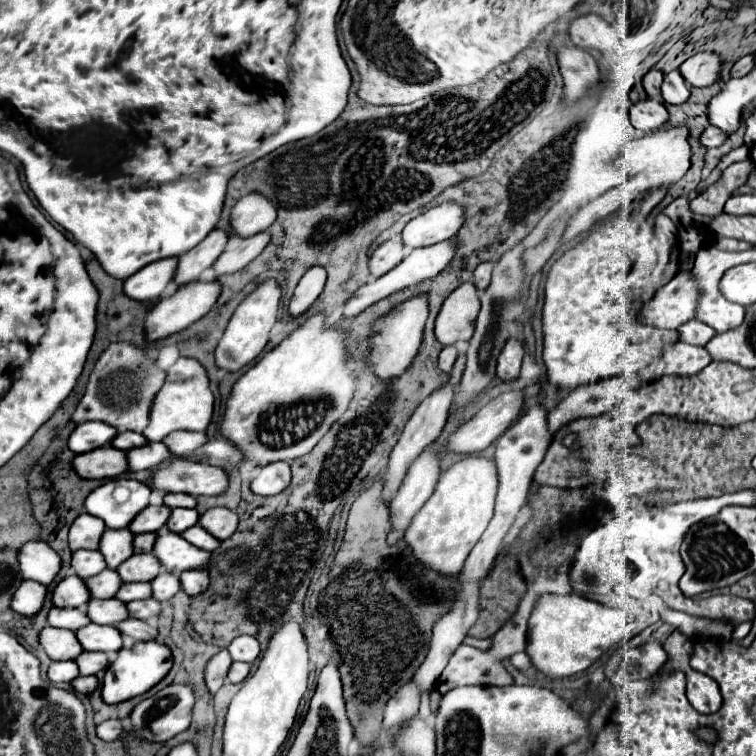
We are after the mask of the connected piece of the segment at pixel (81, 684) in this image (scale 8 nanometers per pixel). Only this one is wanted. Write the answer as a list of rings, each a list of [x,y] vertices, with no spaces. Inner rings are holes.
[[[79,676],[79,678],[75,678],[75,682],[73,682],[75,692],[87,694],[87,696],[93,694],[93,692],[97,690],[97,686],[99,686],[99,682],[97,682],[95,676]]]

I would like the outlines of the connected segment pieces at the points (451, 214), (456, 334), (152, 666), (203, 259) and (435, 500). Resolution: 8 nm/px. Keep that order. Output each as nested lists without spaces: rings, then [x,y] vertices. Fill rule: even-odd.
[[[443,202],[413,218],[403,230],[403,242],[409,248],[431,246],[453,238],[465,222],[465,208],[457,202]]]
[[[471,282],[459,286],[447,296],[435,320],[437,340],[443,346],[455,344],[459,340],[469,340],[473,336],[477,314],[479,314],[477,288]]]
[[[137,642],[133,648],[129,650],[119,650],[117,658],[109,664],[105,678],[103,678],[103,700],[107,704],[119,704],[125,702],[129,698],[135,698],[139,694],[145,694],[147,690],[151,690],[157,682],[161,682],[167,672],[173,666],[173,654],[165,644],[159,642]]]
[[[215,228],[211,234],[207,234],[207,238],[203,242],[199,242],[199,246],[195,246],[195,250],[189,250],[187,254],[183,254],[179,258],[175,284],[183,286],[187,282],[197,280],[199,274],[205,268],[213,266],[215,260],[221,256],[221,252],[227,246],[227,240],[229,240],[229,234],[225,230]]]
[[[467,456],[445,470],[433,496],[413,516],[409,528],[405,530],[405,542],[413,548],[415,558],[441,574],[459,574],[467,554],[493,518],[497,488],[499,476],[495,460],[491,458]]]

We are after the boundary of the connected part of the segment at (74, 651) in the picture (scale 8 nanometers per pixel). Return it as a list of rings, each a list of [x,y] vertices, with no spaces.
[[[51,626],[41,632],[41,646],[51,660],[75,660],[83,652],[73,632]]]

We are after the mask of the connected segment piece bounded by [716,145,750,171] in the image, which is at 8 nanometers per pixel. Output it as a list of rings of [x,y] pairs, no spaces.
[[[743,145],[737,149],[732,150],[727,155],[725,155],[717,165],[717,169],[720,171],[725,170],[728,166],[735,162],[740,162],[746,160],[750,157],[750,148]]]

